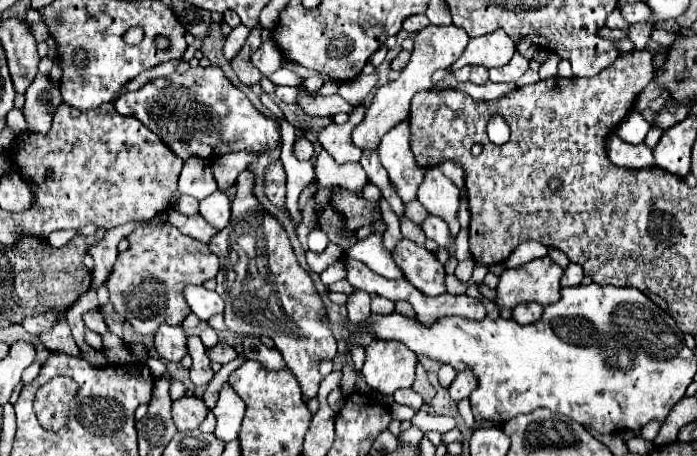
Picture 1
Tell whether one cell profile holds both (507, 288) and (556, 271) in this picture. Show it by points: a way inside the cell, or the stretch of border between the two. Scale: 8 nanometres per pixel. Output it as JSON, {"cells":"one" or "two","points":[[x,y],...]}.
{"cells":"one","points":[[534,286]]}

